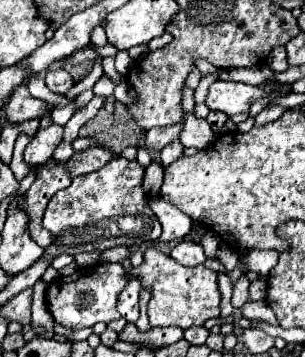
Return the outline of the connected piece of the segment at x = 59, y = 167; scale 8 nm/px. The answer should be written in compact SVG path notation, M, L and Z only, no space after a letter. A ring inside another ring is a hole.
M55 161L53 165L43 163L37 167L37 177L33 185L17 203L17 207L25 211L29 217L29 233L33 241L43 249L47 249L53 243L53 235L49 235L49 231L45 231L45 227L41 225L43 211L49 199L59 189L65 189L69 185L71 185L71 175L69 175L69 169L65 167L65 161Z

